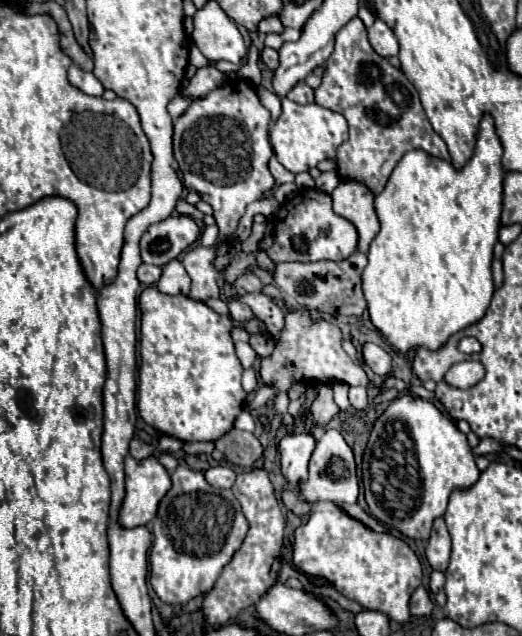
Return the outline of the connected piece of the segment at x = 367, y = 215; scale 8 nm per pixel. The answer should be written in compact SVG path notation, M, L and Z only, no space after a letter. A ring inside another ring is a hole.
M342 177L332 191L334 211L346 217L358 229L358 251L368 251L370 241L378 233L378 215L374 211L374 193L358 179Z

